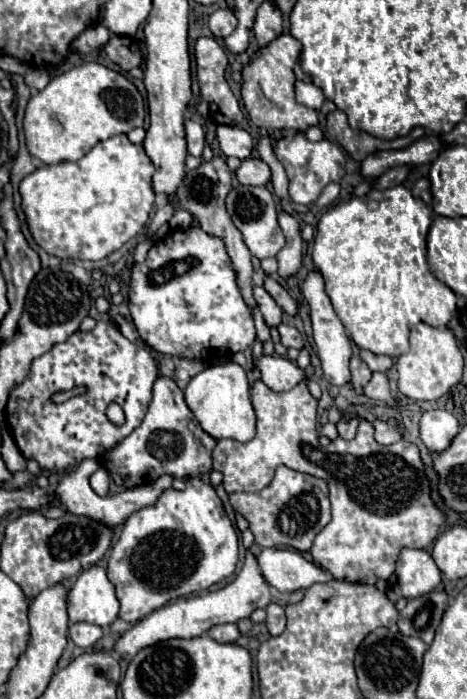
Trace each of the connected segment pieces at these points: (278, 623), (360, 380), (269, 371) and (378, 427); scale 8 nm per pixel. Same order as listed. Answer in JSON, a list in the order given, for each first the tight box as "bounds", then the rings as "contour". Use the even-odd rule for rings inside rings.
[{"bounds":[267,603,285,637],"contour":[[[269,603],[267,605],[267,629],[269,629],[269,633],[275,637],[275,635],[281,635],[283,633],[283,629],[285,629],[285,609],[281,607],[281,605],[277,605],[277,603]]]},{"bounds":[349,357,371,395],"contour":[[[353,357],[349,365],[351,365],[351,387],[357,395],[363,395],[363,387],[371,379],[371,369],[361,361],[361,357]]]},{"bounds":[253,343,305,391],"contour":[[[261,343],[253,345],[253,359],[261,371],[261,381],[271,391],[289,391],[305,379],[305,371],[297,363],[285,357],[265,357],[261,353]]]},{"bounds":[373,419,401,445],"contour":[[[375,419],[375,421],[373,421],[373,427],[375,427],[375,441],[377,441],[377,443],[381,443],[381,445],[391,445],[391,443],[401,441],[399,425],[397,425],[395,419],[387,419],[387,421]]]}]

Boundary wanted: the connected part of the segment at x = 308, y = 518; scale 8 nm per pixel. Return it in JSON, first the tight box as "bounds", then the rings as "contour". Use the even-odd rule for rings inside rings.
{"bounds":[231,465,331,551],"contour":[[[285,465],[277,467],[273,481],[259,493],[233,493],[231,507],[237,515],[245,517],[251,533],[255,535],[255,543],[265,547],[289,545],[297,551],[309,551],[315,535],[331,521],[331,507],[327,495],[327,483],[297,473]]]}

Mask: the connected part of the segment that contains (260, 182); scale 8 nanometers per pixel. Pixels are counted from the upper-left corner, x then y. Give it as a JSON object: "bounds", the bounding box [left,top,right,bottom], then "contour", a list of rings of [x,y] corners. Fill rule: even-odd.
{"bounds":[237,157,271,187],"contour":[[[251,157],[241,163],[237,169],[237,179],[241,185],[255,185],[255,187],[265,187],[271,181],[271,169],[265,161]]]}

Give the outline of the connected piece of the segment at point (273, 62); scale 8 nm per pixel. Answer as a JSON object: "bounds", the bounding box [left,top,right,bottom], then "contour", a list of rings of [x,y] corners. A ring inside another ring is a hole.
{"bounds":[241,33,317,131],"contour":[[[283,33],[277,39],[269,41],[265,47],[259,47],[255,55],[249,59],[249,63],[243,67],[241,97],[249,113],[249,119],[257,127],[305,131],[307,127],[317,125],[317,111],[295,101],[293,65],[299,59],[299,53],[301,53],[301,43],[293,35]]]}

